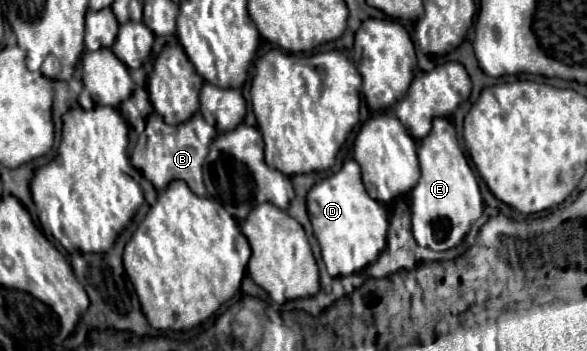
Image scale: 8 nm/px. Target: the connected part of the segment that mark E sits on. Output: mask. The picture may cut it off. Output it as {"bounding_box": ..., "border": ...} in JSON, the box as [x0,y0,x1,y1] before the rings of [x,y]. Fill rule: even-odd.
{"bounding_box":[411,118,483,250],"border":[[[435,118],[431,134],[425,136],[417,148],[421,178],[411,190],[411,218],[413,236],[419,246],[431,250],[449,250],[457,246],[469,232],[471,224],[483,212],[483,198],[477,178],[459,148],[453,124],[447,118]]]}

